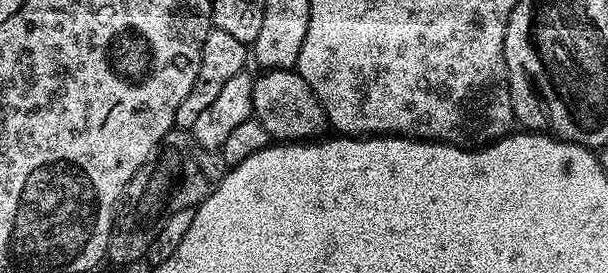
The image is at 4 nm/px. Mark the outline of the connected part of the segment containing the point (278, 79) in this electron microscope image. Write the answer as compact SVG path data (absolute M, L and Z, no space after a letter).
M298 69L263 70L260 75L253 84L253 118L264 126L271 140L276 143L305 142L318 140L328 133L325 108L321 108L313 88L305 84Z

